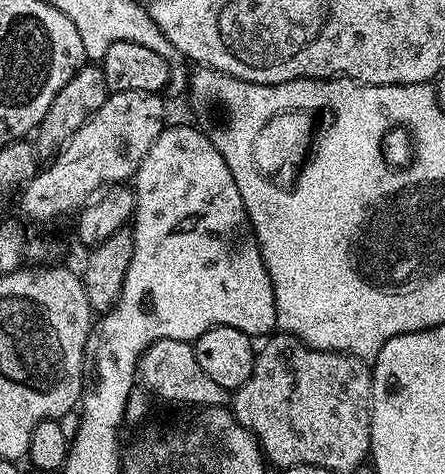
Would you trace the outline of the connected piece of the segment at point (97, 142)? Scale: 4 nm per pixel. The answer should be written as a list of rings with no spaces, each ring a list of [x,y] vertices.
[[[110,93],[103,108],[89,115],[79,132],[75,132],[51,161],[42,165],[33,179],[25,183],[19,194],[22,212],[37,222],[57,218],[60,214],[72,215],[102,188],[128,183],[137,173],[143,156],[147,156],[147,148],[155,144],[167,125],[165,105],[166,99],[161,94]]]

